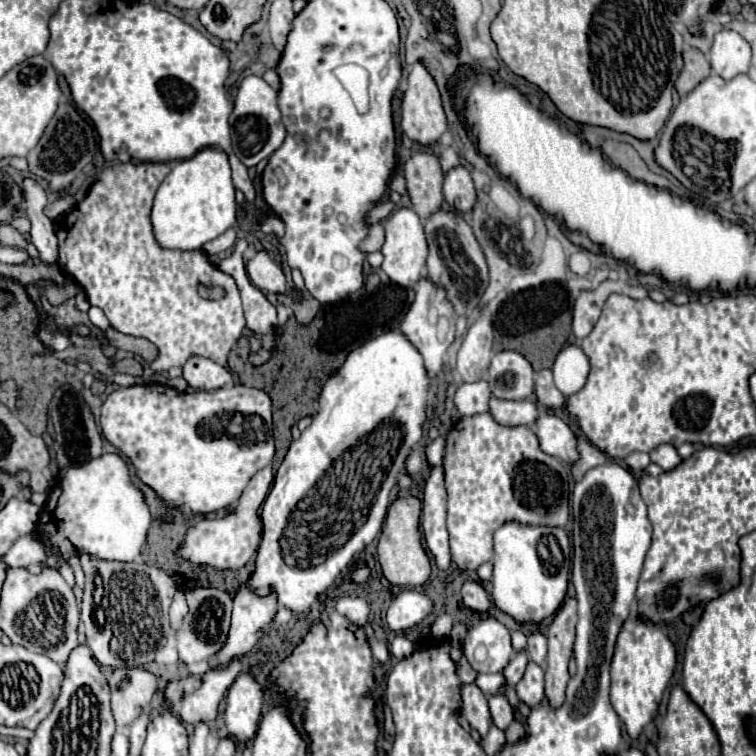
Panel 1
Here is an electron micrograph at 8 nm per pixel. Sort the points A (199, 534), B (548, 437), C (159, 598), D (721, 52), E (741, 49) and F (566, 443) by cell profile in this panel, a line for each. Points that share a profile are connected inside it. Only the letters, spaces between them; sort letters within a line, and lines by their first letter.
A
B F
C
D E

